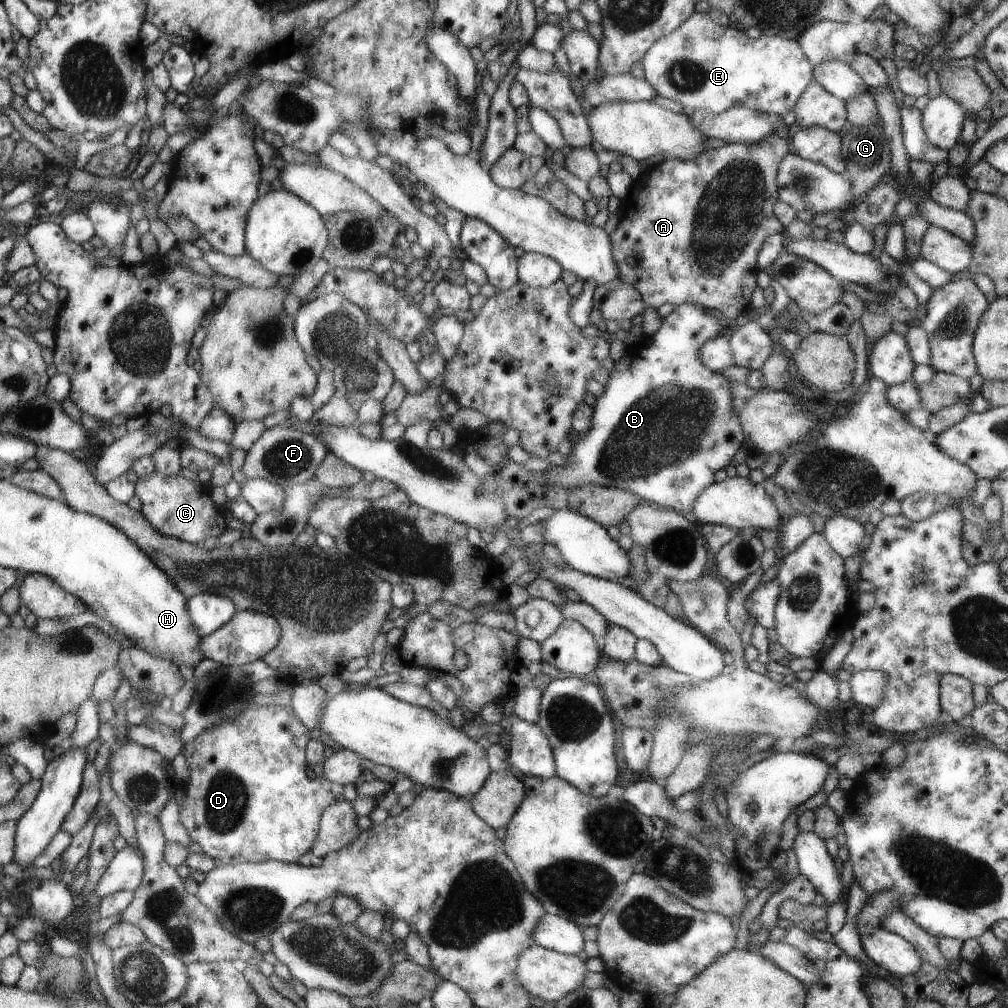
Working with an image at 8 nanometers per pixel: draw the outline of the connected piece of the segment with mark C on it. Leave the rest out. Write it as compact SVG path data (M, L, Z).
M155 472L148 477L140 477L135 483L135 496L140 500L141 512L149 524L162 535L196 545L202 545L209 538L220 537L224 531L224 516L210 500L210 486L200 481L186 480L182 475L164 476Z

